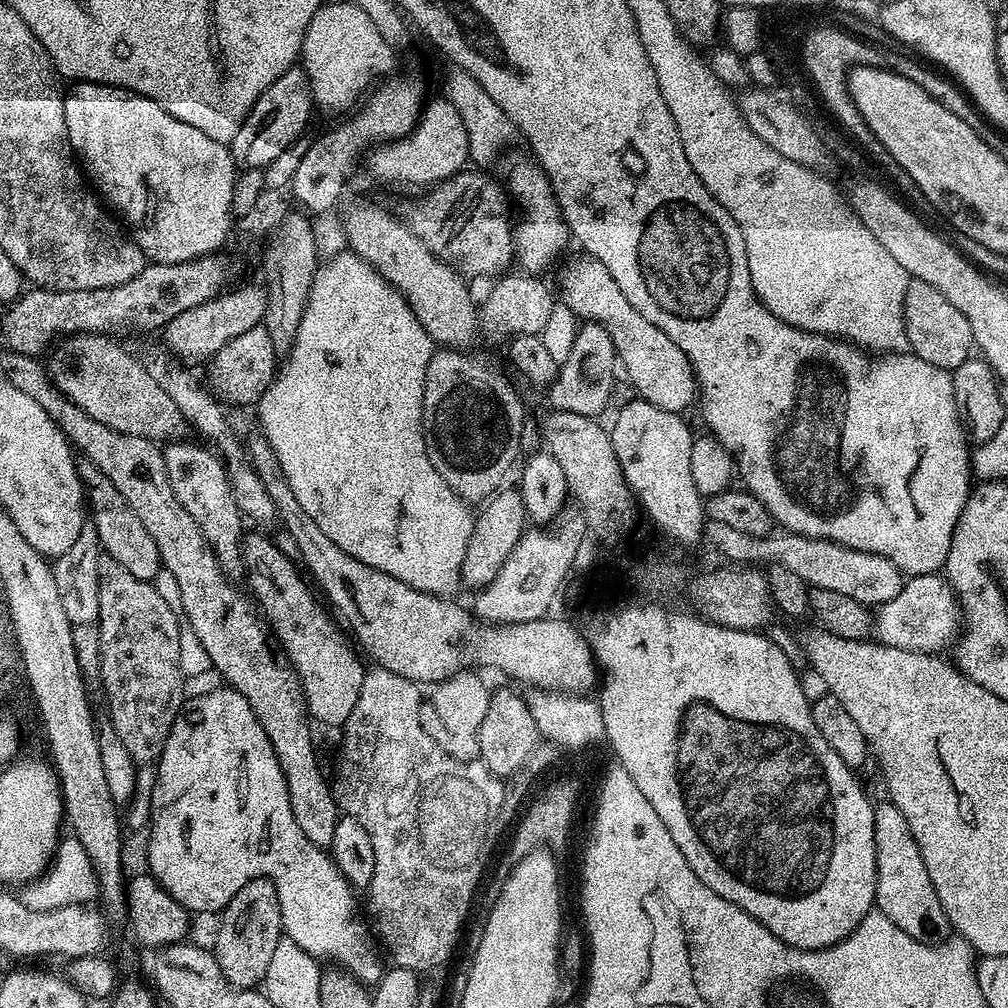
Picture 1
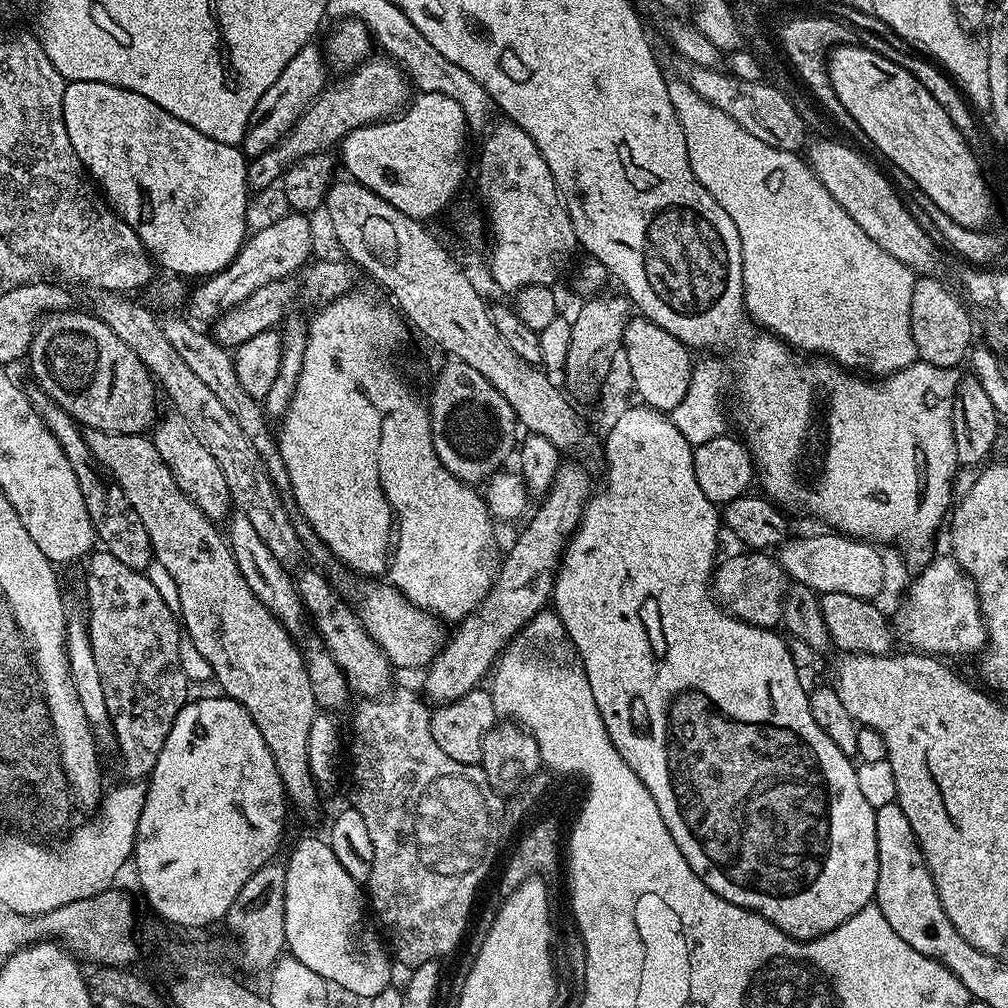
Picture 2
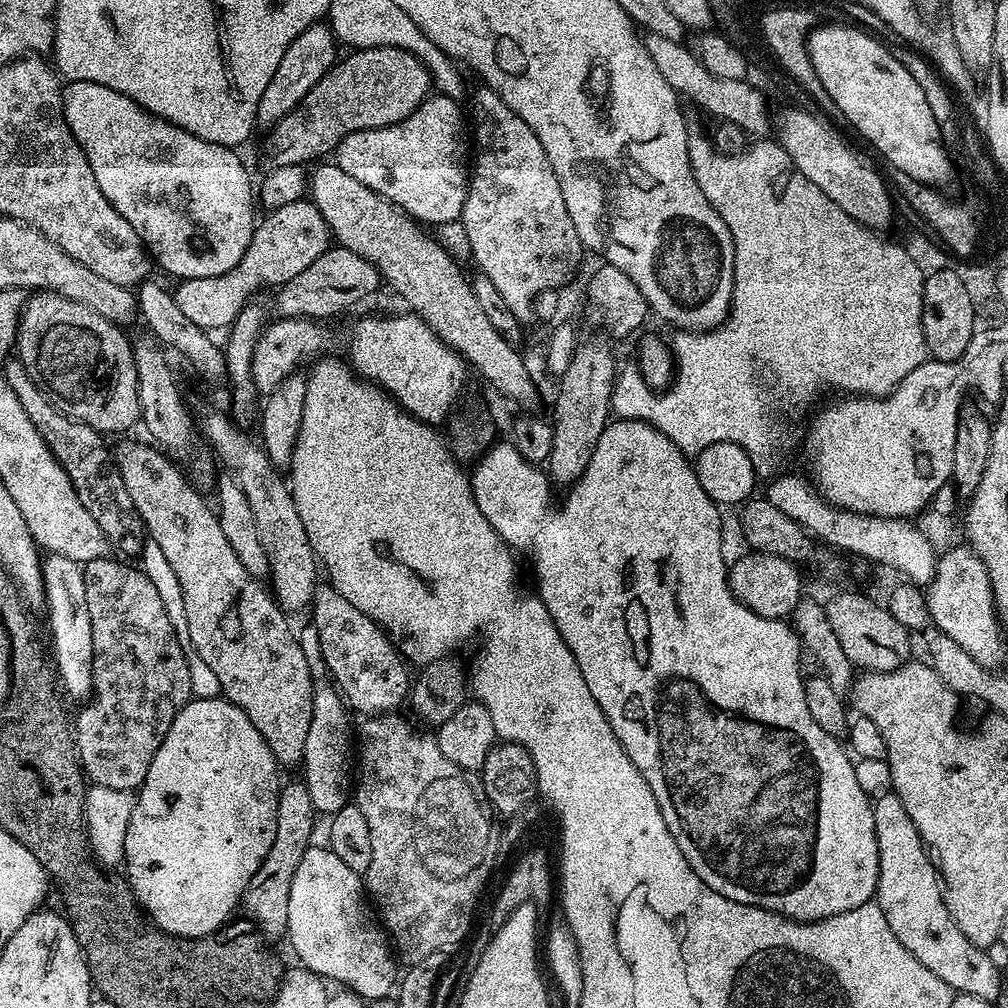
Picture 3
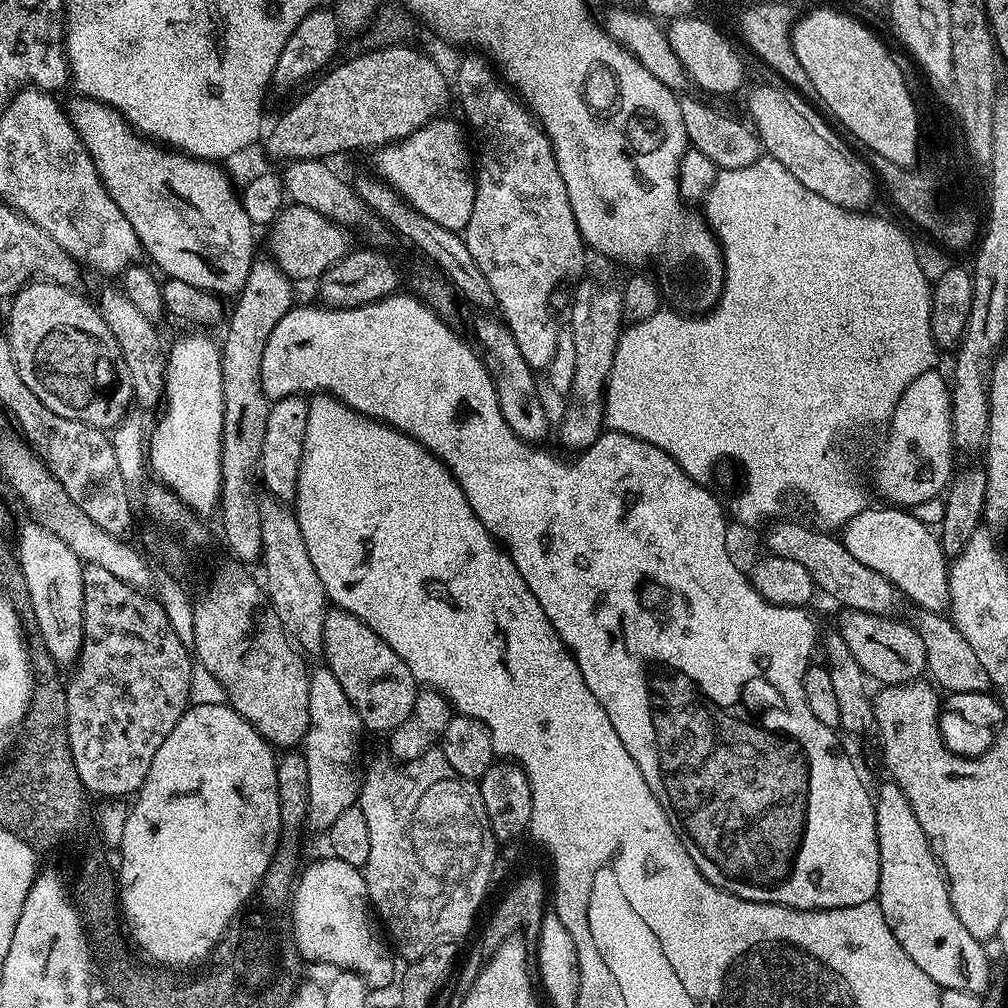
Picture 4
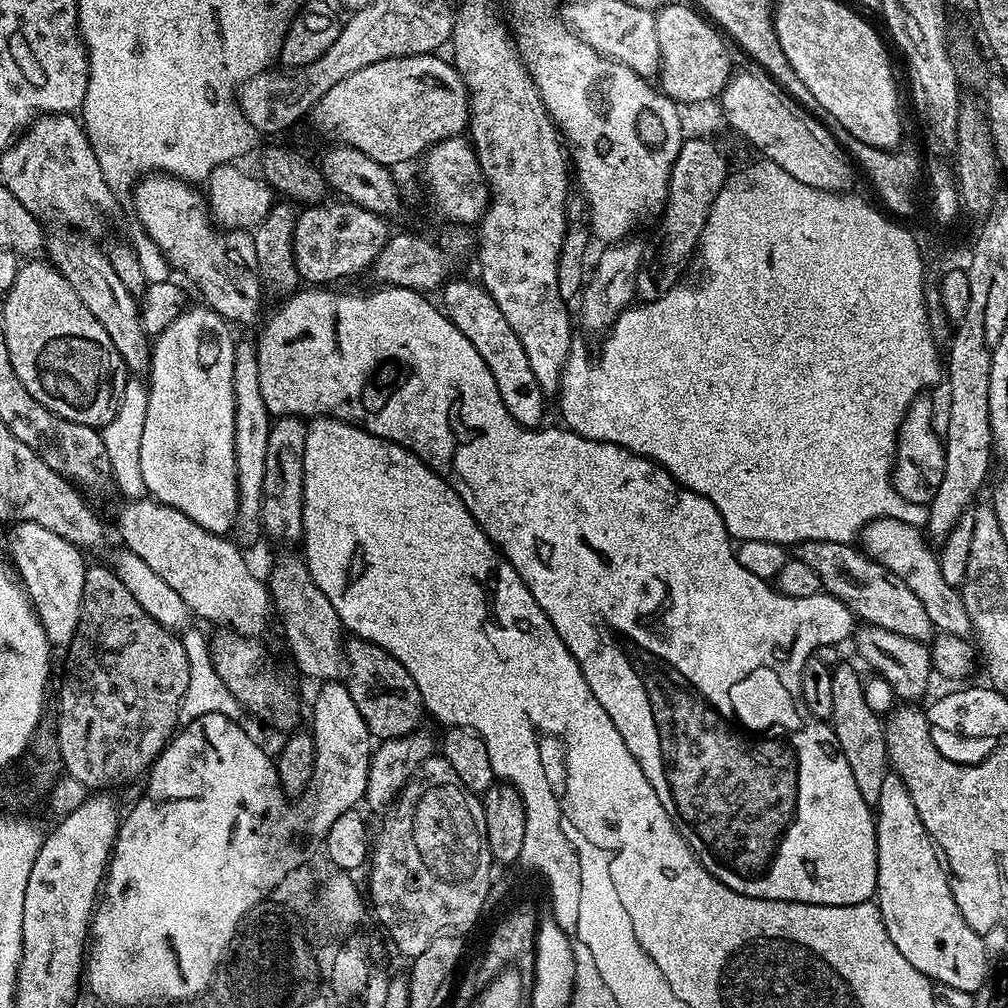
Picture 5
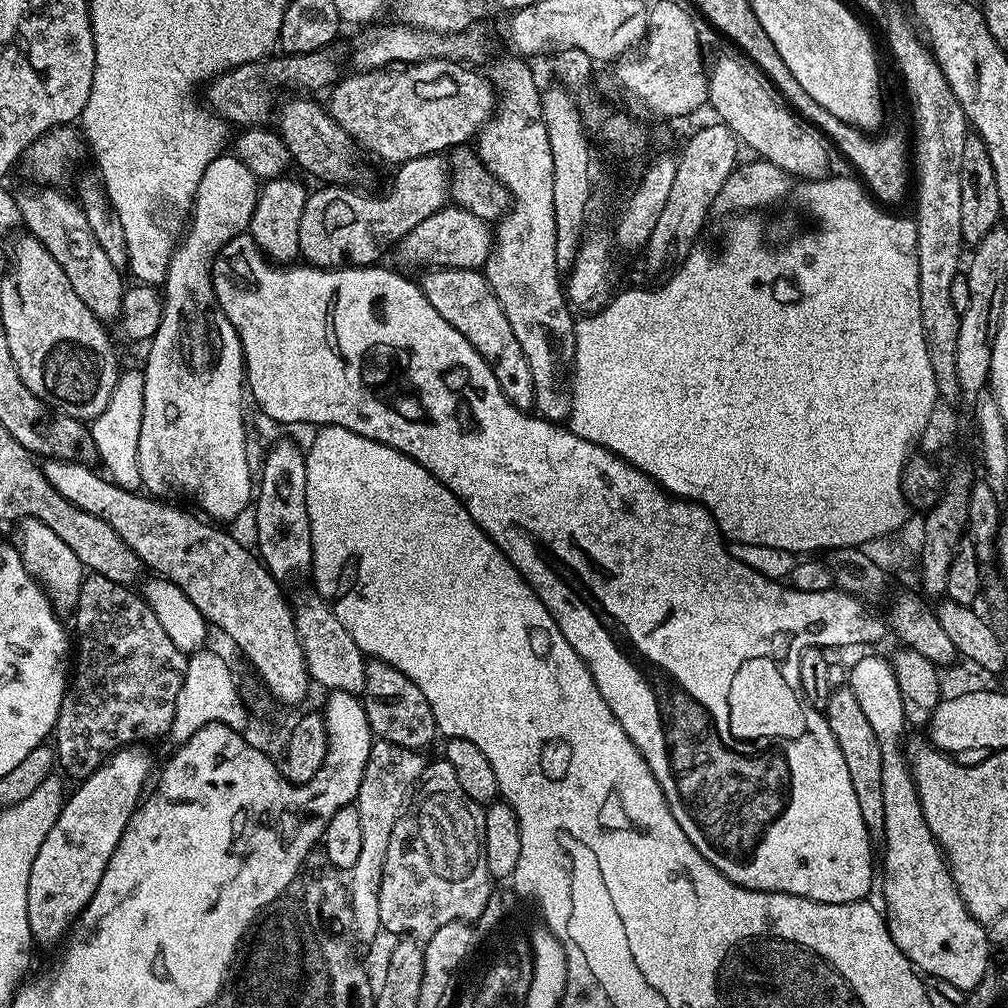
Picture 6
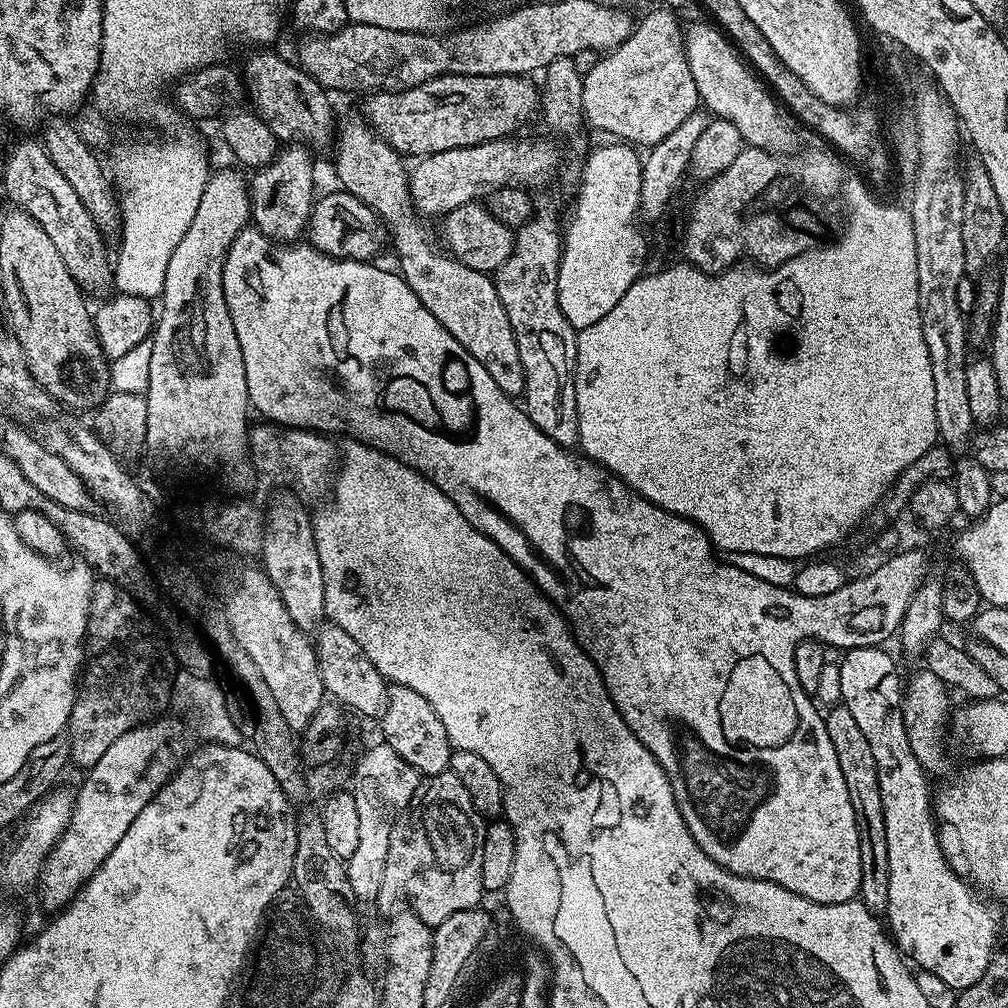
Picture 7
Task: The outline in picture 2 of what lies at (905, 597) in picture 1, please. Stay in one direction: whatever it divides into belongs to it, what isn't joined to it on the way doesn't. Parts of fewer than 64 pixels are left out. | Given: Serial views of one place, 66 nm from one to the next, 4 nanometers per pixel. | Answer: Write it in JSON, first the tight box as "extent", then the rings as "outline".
{"extent":[894,555,988,658],"outline":[[[937,555],[927,566],[919,569],[916,581],[908,592],[904,605],[894,616],[894,632],[909,649],[940,658],[968,656],[979,653],[988,643],[988,629],[980,613],[976,582],[960,568],[951,555]]]}

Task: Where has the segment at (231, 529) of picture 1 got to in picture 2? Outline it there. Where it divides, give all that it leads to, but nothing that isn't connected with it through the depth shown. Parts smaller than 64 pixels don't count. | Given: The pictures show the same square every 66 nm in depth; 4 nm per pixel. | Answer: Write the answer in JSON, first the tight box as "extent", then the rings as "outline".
{"extent":[150,414,234,522],"outline":[[[169,414],[165,420],[164,417],[157,419],[151,429],[150,439],[158,454],[162,454],[162,462],[170,466],[170,474],[174,474],[174,482],[178,482],[182,494],[186,494],[186,498],[190,498],[190,502],[194,502],[194,506],[198,506],[198,510],[206,514],[206,518],[214,522],[227,521],[234,508],[230,486],[226,486],[226,478],[218,467],[218,461],[211,456],[210,450],[206,450],[206,446],[202,446],[202,441],[198,434],[194,434],[190,422],[175,414]]]}

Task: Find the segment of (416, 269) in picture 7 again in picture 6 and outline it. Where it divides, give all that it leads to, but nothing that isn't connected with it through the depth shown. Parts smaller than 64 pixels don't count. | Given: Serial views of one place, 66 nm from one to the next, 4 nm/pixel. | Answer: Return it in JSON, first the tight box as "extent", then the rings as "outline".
{"extent":[419,268,535,410],"outline":[[[432,268],[423,273],[424,280],[419,281],[420,289],[424,291],[426,302],[482,354],[482,358],[490,366],[490,370],[502,386],[502,394],[514,406],[525,410],[535,405],[534,378],[530,374],[530,362],[526,362],[526,354],[522,354],[522,346],[518,346],[518,338],[514,338],[514,330],[510,330],[510,321],[485,278],[483,271],[475,268]]]}

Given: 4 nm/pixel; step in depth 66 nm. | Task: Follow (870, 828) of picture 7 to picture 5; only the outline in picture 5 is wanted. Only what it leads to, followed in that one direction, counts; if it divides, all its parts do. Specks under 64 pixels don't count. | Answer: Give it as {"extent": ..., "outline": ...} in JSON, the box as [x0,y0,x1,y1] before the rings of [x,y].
{"extent":[831,664,890,806],"outline":[[[848,664],[835,665],[832,668],[832,692],[834,710],[832,711],[831,726],[832,733],[836,736],[836,744],[842,750],[846,762],[850,762],[850,774],[854,774],[854,783],[858,786],[858,791],[862,793],[862,798],[868,805],[875,806],[882,791],[882,781],[890,774],[888,763],[888,747],[884,737],[884,720],[866,702],[866,690],[864,685],[865,677],[860,677],[860,672],[856,668],[851,668]]]}

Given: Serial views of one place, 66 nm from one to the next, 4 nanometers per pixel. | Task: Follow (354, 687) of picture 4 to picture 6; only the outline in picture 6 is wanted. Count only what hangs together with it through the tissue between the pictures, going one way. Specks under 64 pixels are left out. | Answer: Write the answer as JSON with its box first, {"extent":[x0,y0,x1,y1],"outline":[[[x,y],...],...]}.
{"extent":[362,660,437,751],"outline":[[[372,660],[367,663],[367,682],[364,684],[362,703],[373,735],[385,743],[406,749],[423,751],[437,737],[433,710],[426,696],[397,668],[388,663]]]}

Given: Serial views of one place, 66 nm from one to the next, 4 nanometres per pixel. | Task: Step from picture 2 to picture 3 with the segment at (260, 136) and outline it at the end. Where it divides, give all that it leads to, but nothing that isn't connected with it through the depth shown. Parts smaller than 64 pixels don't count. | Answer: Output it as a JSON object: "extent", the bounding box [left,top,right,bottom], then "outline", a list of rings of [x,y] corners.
{"extent":[256,23,338,126],"outline":[[[327,23],[309,24],[302,31],[296,34],[293,40],[288,41],[286,54],[280,56],[278,70],[272,72],[270,86],[266,86],[266,91],[262,94],[262,102],[258,102],[256,111],[256,123],[260,126],[271,126],[276,124],[290,110],[294,110],[318,86],[318,82],[332,69],[333,64],[338,59],[338,41],[332,35],[332,29]]]}

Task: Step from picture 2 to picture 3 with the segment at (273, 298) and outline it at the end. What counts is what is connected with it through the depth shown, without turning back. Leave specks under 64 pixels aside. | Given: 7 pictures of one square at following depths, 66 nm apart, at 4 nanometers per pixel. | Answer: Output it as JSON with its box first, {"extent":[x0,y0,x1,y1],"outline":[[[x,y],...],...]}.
{"extent":[275,246,382,322],"outline":[[[339,246],[329,247],[302,274],[290,278],[290,282],[279,285],[275,289],[276,312],[280,318],[307,318],[317,322],[325,322],[331,316],[340,316],[347,308],[363,302],[382,288],[380,271],[366,258],[358,258],[354,250],[346,250]]]}

